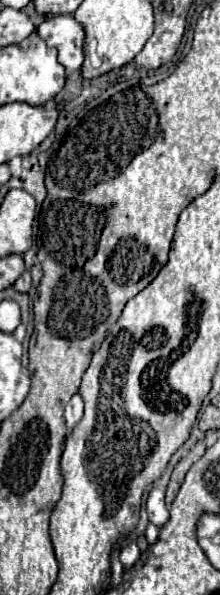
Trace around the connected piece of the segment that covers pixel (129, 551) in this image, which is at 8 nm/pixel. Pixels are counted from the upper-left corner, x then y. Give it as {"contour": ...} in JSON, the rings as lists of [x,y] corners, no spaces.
{"contour":[[[130,543],[130,545],[126,545],[126,547],[120,551],[120,561],[124,563],[126,569],[134,567],[134,563],[136,563],[138,559],[140,559],[140,549],[138,549],[136,543]]]}

